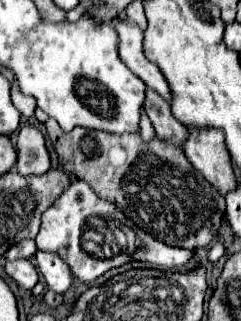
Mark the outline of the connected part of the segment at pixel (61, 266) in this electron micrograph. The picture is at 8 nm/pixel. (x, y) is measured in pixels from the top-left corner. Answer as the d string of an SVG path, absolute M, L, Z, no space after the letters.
M37 252L35 254L37 258L37 266L47 282L47 286L53 290L53 292L59 292L59 294L65 294L73 282L75 282L75 276L71 276L71 268L67 268L67 264L53 252Z

